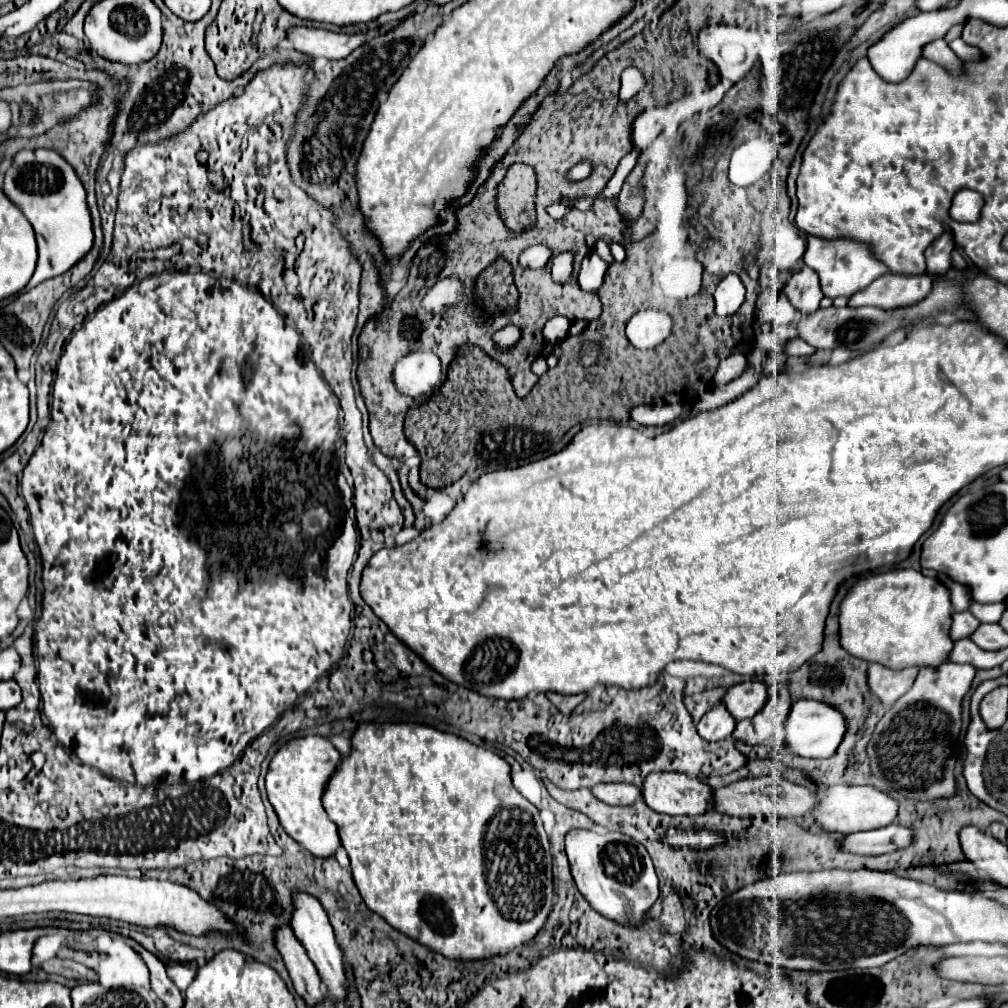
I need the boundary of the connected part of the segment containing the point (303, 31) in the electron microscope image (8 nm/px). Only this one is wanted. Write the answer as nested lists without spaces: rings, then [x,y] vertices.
[[[292,26],[288,28],[288,40],[292,42],[294,50],[308,54],[312,58],[328,58],[328,60],[340,60],[348,56],[356,46],[364,44],[366,34],[338,34],[328,30],[318,30],[310,26]]]

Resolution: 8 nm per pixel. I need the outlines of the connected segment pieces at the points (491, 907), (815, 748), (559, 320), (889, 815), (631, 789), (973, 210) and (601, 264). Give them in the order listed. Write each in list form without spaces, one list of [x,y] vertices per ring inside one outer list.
[[[360,724],[352,736],[352,754],[348,758],[342,758],[338,772],[334,772],[326,786],[322,802],[330,820],[338,826],[342,846],[350,856],[354,882],[366,906],[372,912],[380,914],[394,930],[406,934],[422,946],[442,954],[448,960],[480,960],[520,950],[544,928],[556,896],[550,842],[542,828],[538,808],[532,806],[524,796],[520,796],[520,792],[512,786],[510,766],[498,754],[486,748],[478,748],[454,734],[444,734],[422,724]]]
[[[798,700],[792,704],[792,710],[786,718],[784,730],[786,730],[786,738],[784,742],[788,746],[792,746],[792,752],[796,756],[802,758],[830,758],[842,736],[844,736],[844,716],[840,716],[840,712],[836,712],[832,706],[828,704],[820,704],[816,700]]]
[[[564,316],[550,318],[548,324],[544,326],[544,338],[546,338],[546,342],[552,342],[552,344],[562,342],[564,334],[568,332],[568,328],[570,328],[570,320],[568,318],[564,318]]]
[[[834,786],[834,788],[828,788],[826,796],[816,802],[816,808],[812,808],[810,818],[814,822],[818,822],[818,826],[824,828],[826,832],[850,834],[850,832],[874,830],[874,828],[888,826],[894,822],[896,812],[898,812],[898,802],[876,788],[870,788],[870,786]]]
[[[598,784],[592,788],[592,794],[612,806],[630,806],[642,800],[642,790],[634,784]]]
[[[958,190],[952,198],[952,206],[950,206],[950,218],[952,220],[970,220],[976,222],[980,218],[980,208],[982,208],[984,200],[978,192],[972,190]]]
[[[592,252],[582,262],[582,270],[580,270],[578,282],[580,282],[580,286],[584,290],[596,294],[600,290],[600,286],[604,284],[604,274],[606,274],[606,262],[600,260],[600,256],[596,252]]]

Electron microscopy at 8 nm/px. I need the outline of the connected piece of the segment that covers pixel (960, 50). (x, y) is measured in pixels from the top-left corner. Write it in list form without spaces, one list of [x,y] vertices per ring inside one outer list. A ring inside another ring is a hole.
[[[958,38],[958,40],[954,40],[954,42],[950,42],[948,44],[954,52],[956,52],[956,56],[958,58],[962,58],[962,60],[968,60],[968,62],[980,62],[984,56],[982,56],[982,52],[980,50],[976,50],[974,46],[968,46],[962,38]]]

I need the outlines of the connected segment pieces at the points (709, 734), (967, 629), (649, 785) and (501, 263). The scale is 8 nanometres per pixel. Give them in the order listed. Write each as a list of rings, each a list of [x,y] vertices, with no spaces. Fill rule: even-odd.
[[[718,704],[698,722],[696,728],[706,742],[720,742],[732,734],[734,724],[736,720],[728,714],[728,710],[722,704]]]
[[[967,610],[952,614],[952,640],[962,640],[962,638],[970,638],[970,635],[978,628],[980,622]]]
[[[654,772],[646,778],[644,786],[644,802],[662,814],[668,816],[700,816],[714,810],[714,790],[700,782],[698,778],[688,778],[686,774],[678,772]]]
[[[496,260],[494,266],[482,271],[476,280],[476,296],[484,298],[482,306],[490,312],[502,312],[516,306],[518,290],[514,286],[513,268],[506,260]]]

